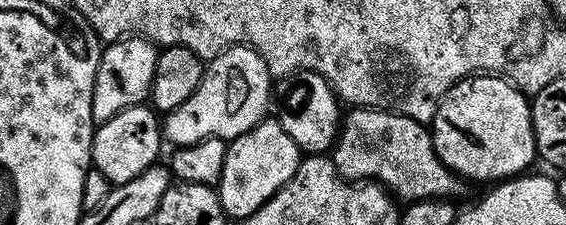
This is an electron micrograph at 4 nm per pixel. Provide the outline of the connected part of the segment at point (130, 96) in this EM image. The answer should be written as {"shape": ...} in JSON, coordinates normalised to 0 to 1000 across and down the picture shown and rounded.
{"shape":[[[242,160],[210,173],[182,218],[163,444],[163,507],[171,556],[196,529],[207,493],[246,467],[263,431],[277,262],[279,222],[272,191]]]}

